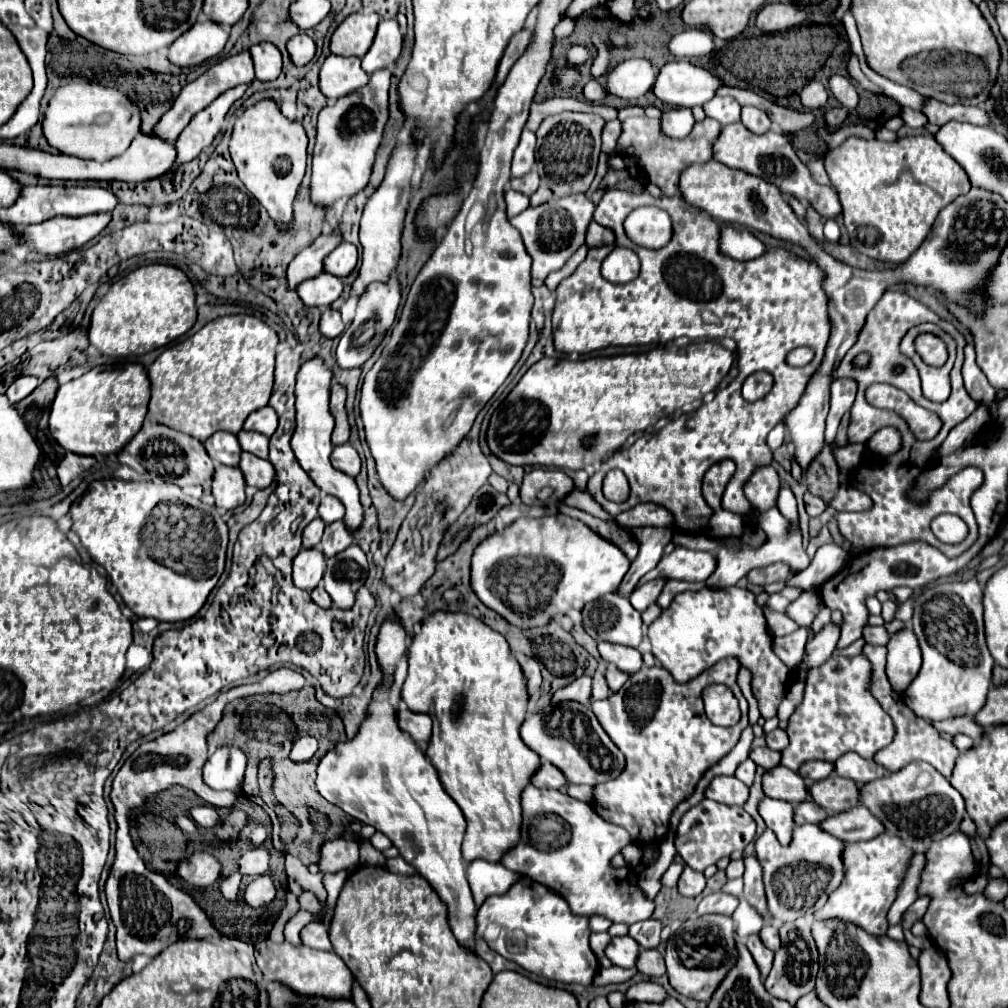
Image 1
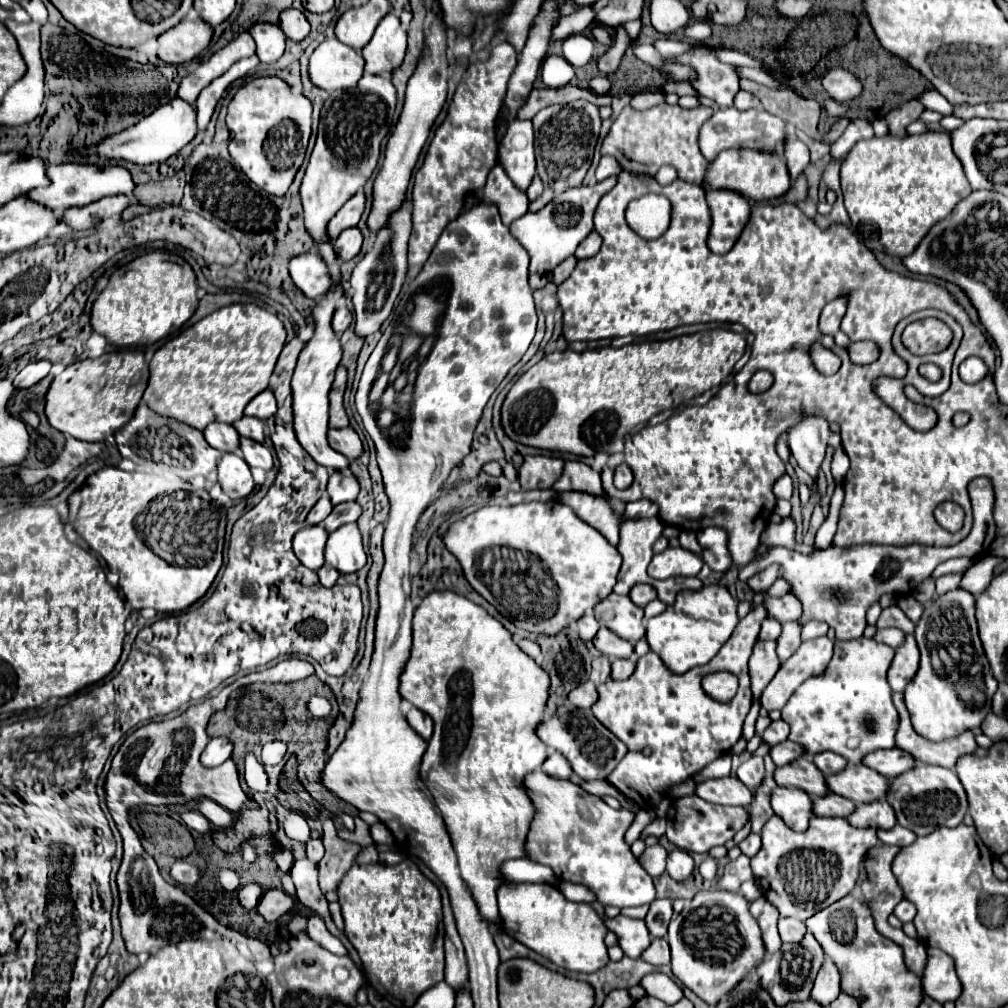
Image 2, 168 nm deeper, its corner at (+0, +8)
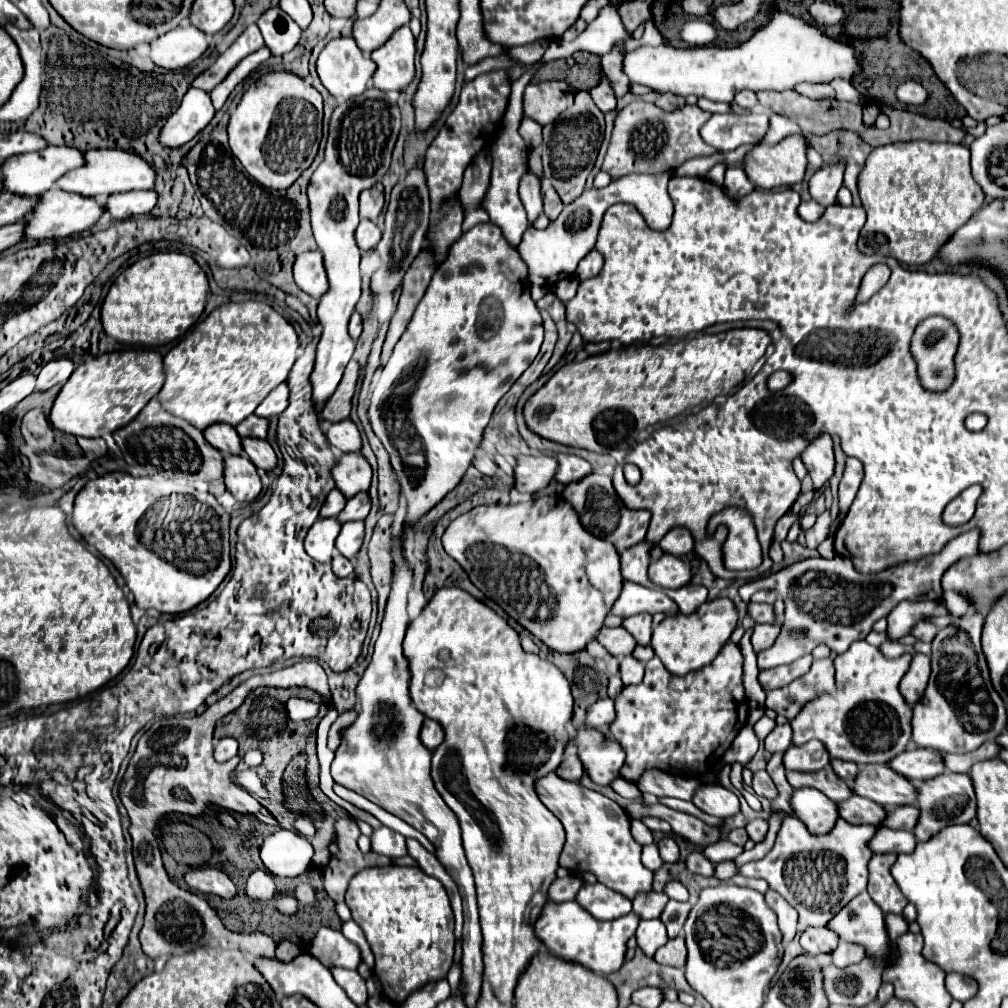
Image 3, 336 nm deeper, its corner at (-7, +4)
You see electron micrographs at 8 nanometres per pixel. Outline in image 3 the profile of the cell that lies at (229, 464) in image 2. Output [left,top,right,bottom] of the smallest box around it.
[223,456,261,502]

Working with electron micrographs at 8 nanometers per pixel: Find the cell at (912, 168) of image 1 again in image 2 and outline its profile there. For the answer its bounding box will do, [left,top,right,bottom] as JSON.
[840,132,972,258]

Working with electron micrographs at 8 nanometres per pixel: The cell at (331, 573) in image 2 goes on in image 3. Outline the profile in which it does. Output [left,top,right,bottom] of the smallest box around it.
[333,552,353,578]

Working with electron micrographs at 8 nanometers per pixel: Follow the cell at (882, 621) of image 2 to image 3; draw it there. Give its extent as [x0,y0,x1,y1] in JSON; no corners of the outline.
[911,622,939,642]

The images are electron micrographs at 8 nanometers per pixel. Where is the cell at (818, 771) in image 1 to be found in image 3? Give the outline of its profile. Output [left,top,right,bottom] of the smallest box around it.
[831,760,857,786]

